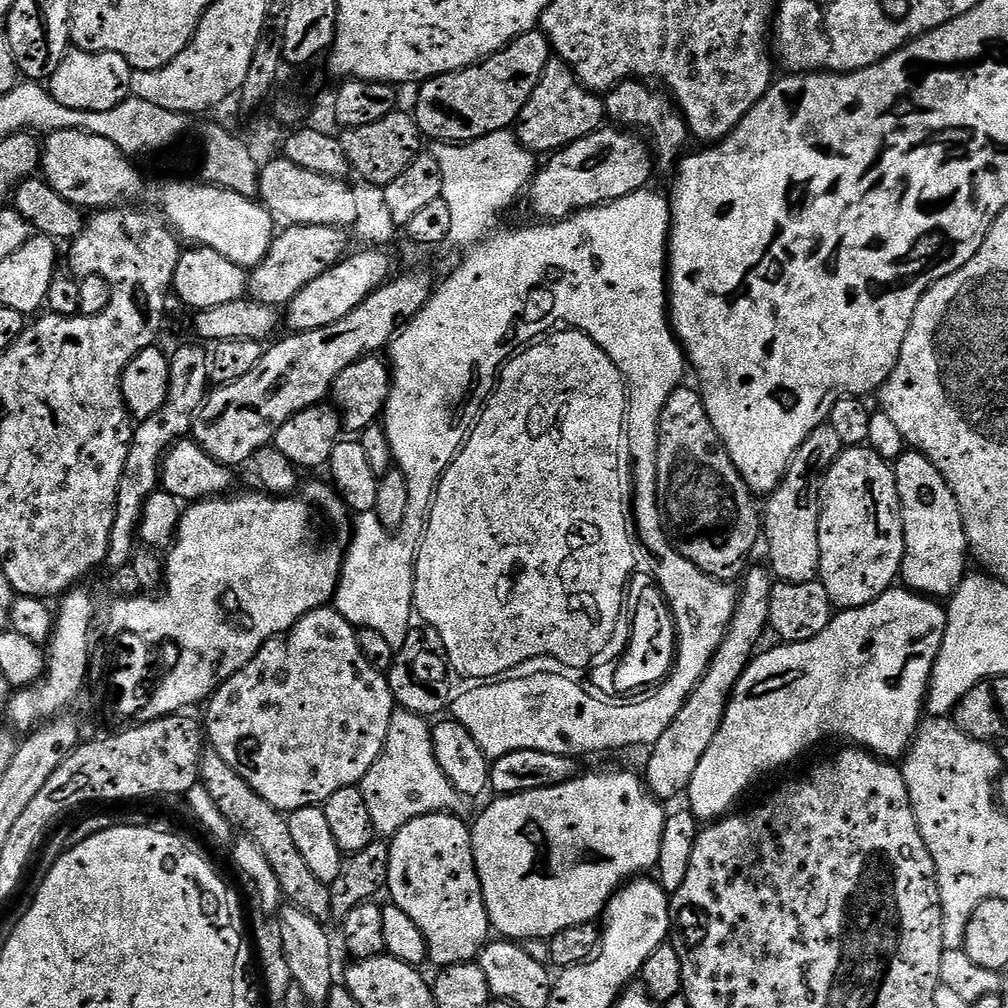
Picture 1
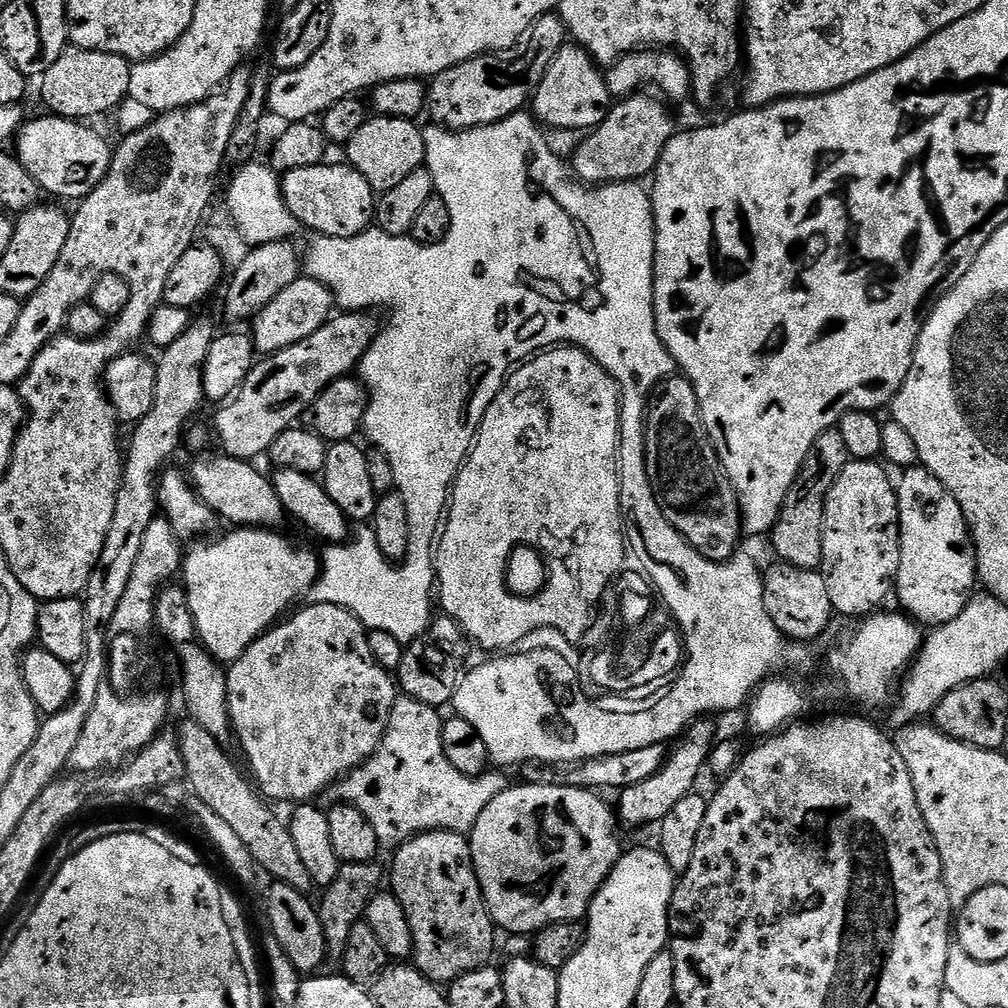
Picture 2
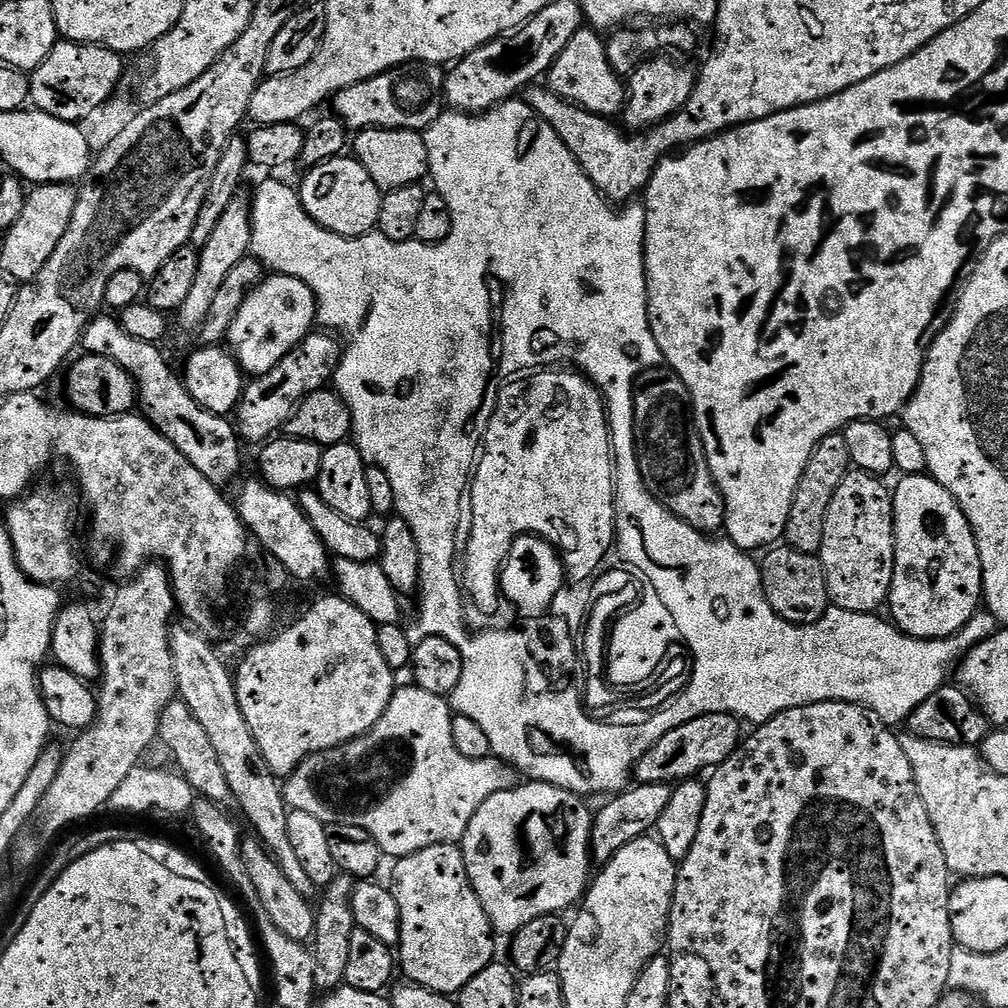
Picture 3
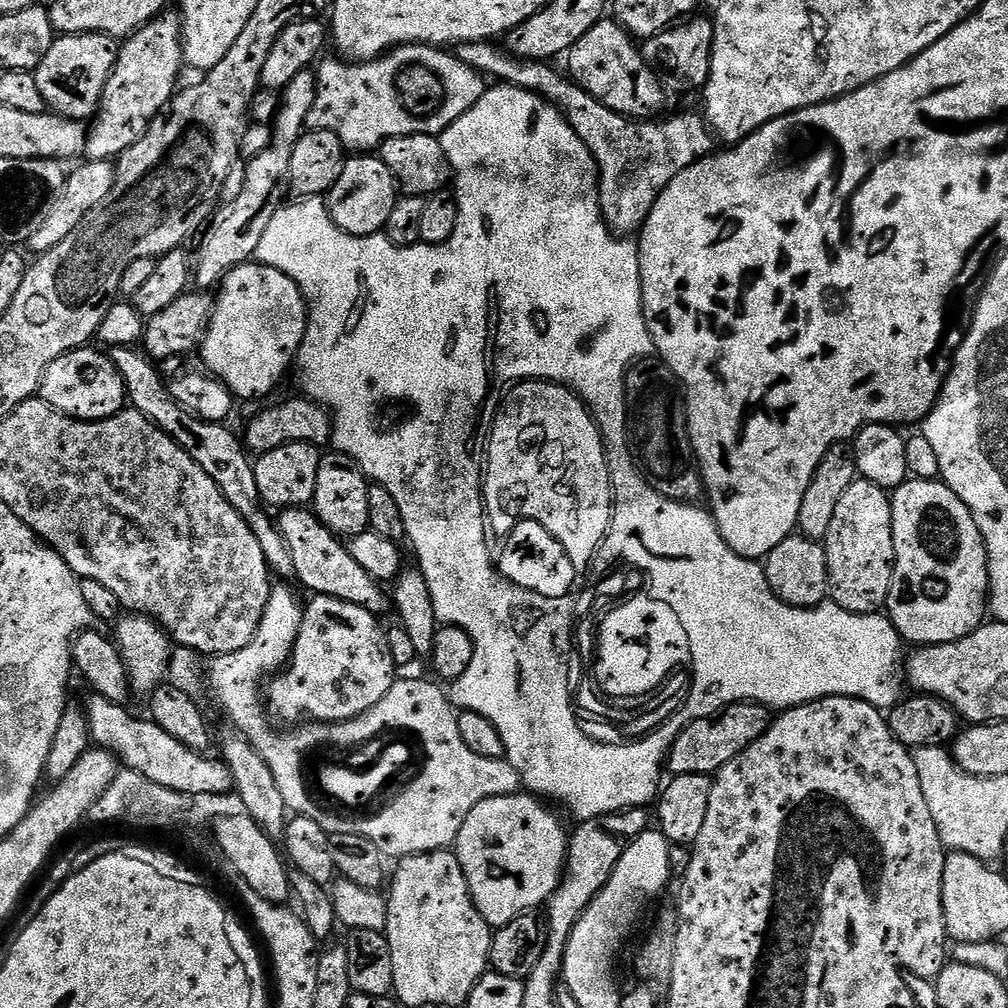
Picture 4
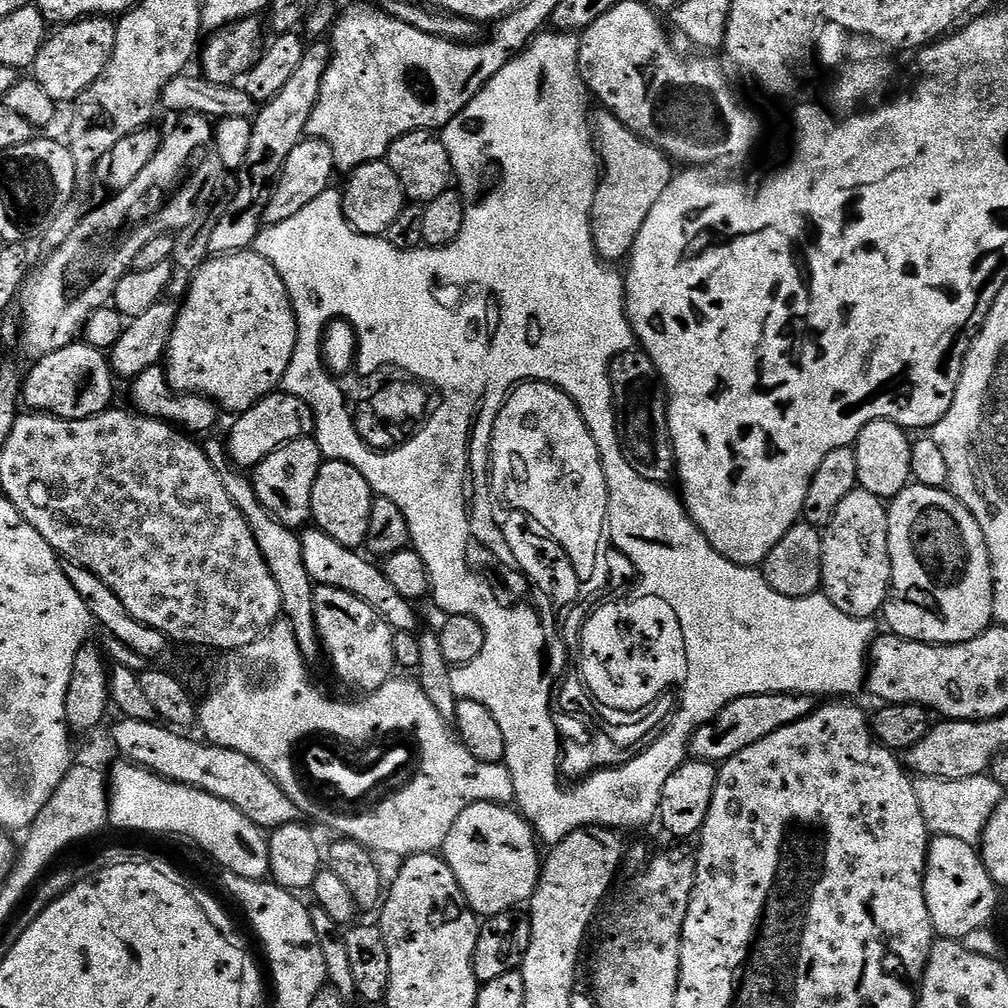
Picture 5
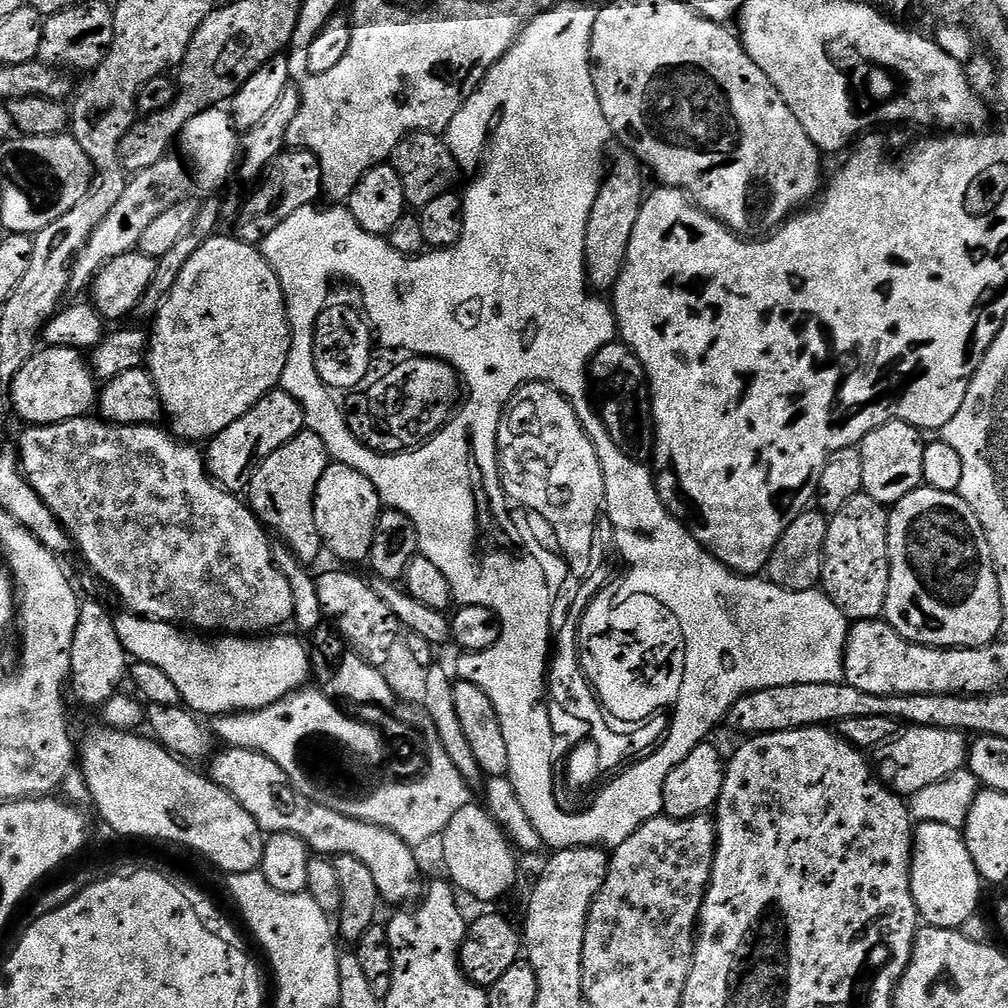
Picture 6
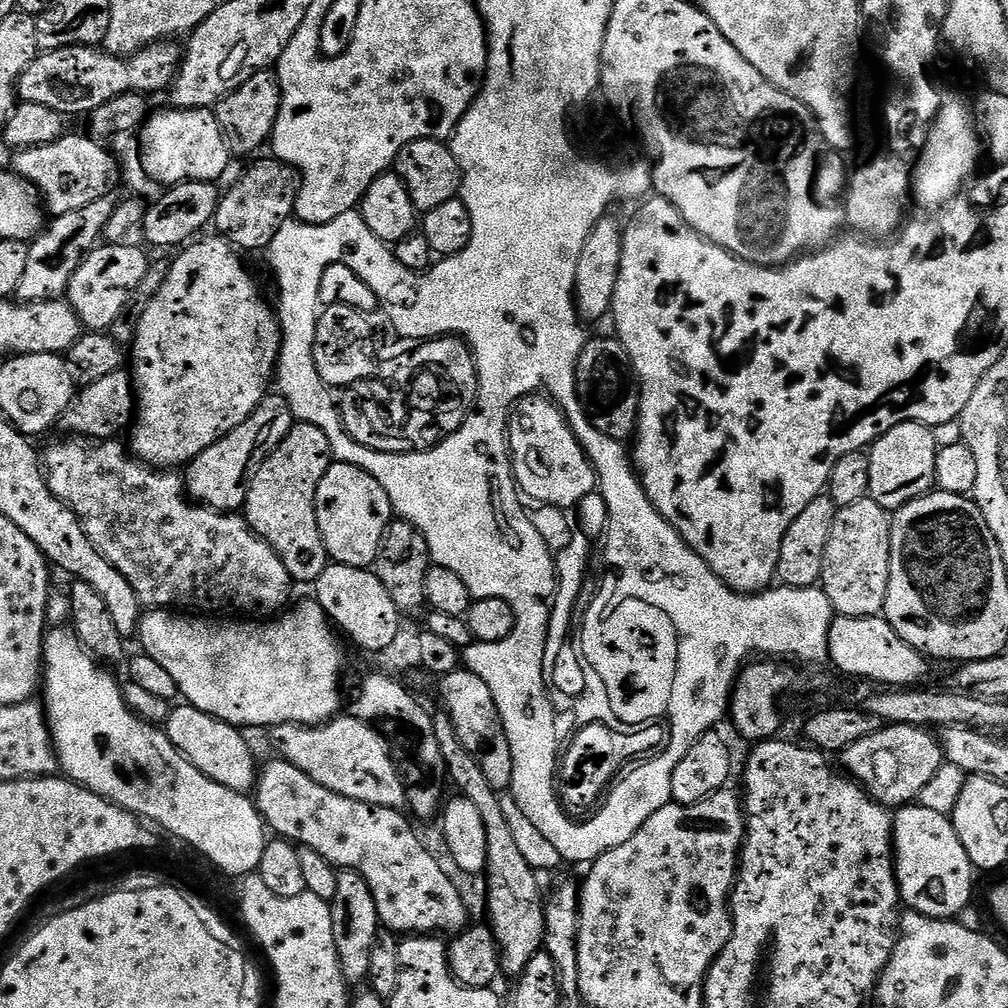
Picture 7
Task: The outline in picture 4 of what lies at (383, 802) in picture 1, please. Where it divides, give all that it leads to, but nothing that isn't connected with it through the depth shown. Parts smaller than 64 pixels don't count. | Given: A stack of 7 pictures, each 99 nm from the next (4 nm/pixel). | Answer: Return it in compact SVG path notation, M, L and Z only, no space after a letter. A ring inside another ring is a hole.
M284 582L277 583L273 587L270 598L266 602L266 610L262 614L262 622L259 623L258 630L255 631L255 636L250 640L249 645L231 654L211 657L207 664L208 682L217 704L235 727L233 729L239 735L246 737L258 754L262 755L262 760L270 767L270 772L274 775L274 782L281 791L282 800L293 815L310 818L311 821L318 823L318 826L322 827L327 834L332 831L332 820L342 822L342 824L352 824L352 826L364 824L368 816L368 804L383 802L388 796L388 773L392 774L392 760L388 756L388 748L392 748L392 743L388 744L388 740L380 742L380 738L372 738L372 734L380 730L382 726L388 726L390 722L392 726L408 726L419 747L421 744L425 760L420 774L417 773L409 783L409 792L406 792L406 796L400 798L380 818L364 824L364 833L361 836L370 838L370 842L373 842L387 859L401 860L407 856L441 851L451 847L458 833L461 832L467 814L470 814L470 810L478 802L490 797L513 796L519 791L520 776L514 770L513 764L503 757L490 759L474 754L466 746L466 742L462 741L462 734L459 733L458 727L458 714L449 695L445 691L443 693L434 683L426 680L406 678L393 681L390 690L386 692L381 702L353 719L332 724L308 722L305 723L306 726L294 732L284 730L284 733L278 734L266 717L261 702L262 685L264 679L279 673L291 660L293 647L301 632L304 608L296 601L295 594L288 587L289 585Z

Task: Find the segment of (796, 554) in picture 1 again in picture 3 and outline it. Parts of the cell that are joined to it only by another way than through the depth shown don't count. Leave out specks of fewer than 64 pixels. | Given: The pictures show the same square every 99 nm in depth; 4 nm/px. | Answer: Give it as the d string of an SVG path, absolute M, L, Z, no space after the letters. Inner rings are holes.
M842 434L827 436L818 442L806 470L798 482L798 490L794 494L794 502L790 506L790 518L786 518L784 540L787 547L799 552L819 553L822 546L822 534L826 534L826 510L830 510L830 501L838 486L853 471L850 450L846 447L846 438Z

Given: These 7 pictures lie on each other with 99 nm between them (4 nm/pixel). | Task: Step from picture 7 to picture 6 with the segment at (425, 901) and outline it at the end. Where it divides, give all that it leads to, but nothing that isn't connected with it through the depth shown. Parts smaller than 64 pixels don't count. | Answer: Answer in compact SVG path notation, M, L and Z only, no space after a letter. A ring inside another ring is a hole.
M225 747L222 751L217 751L211 757L207 765L209 768L206 769L207 775L222 790L226 790L226 794L230 794L230 798L234 798L234 802L238 802L238 806L242 806L242 810L254 818L254 822L258 822L261 832L294 834L306 842L308 849L324 858L358 858L358 862L363 862L374 877L381 901L400 904L403 900L416 902L421 899L422 884L420 888L420 864L415 856L417 853L398 834L369 821L347 817L346 814L306 798L289 784L286 773L266 754L231 747Z

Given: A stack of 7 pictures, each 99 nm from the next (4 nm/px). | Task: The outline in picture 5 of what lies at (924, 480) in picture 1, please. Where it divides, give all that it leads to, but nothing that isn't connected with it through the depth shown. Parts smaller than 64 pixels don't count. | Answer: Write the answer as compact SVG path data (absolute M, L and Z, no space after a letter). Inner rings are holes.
M913 483L903 488L898 495L887 505L888 510L888 545L890 546L890 562L892 563L892 590L887 604L882 609L882 616L888 619L888 624L895 635L904 640L917 640L923 644L965 644L978 638L984 631L993 627L994 617L994 586L992 585L992 563L986 546L986 538L982 538L982 530L978 522L966 510L951 491L942 488L927 488L921 484Z

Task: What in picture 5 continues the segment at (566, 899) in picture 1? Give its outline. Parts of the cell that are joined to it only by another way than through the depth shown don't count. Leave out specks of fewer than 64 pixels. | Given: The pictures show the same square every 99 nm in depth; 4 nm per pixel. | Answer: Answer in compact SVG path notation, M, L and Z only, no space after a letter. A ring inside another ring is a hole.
M482 801L459 815L442 847L458 886L477 917L487 918L527 905L540 882L542 851L532 825L515 807ZM537 844L537 845L536 845ZM524 904L524 905L520 905Z

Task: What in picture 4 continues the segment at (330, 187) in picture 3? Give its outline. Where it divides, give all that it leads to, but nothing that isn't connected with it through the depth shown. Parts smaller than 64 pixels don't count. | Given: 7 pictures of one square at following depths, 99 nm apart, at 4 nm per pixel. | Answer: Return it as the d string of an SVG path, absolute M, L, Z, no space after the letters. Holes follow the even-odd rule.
M356 154L345 159L336 173L332 189L326 194L330 218L347 236L374 236L383 233L386 218L396 205L396 180L387 166L372 154Z

